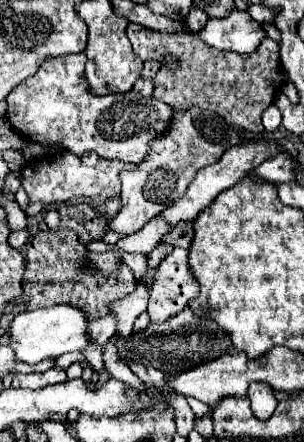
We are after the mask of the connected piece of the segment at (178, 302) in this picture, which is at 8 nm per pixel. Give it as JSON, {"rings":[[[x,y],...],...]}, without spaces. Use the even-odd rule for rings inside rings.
{"rings":[[[175,247],[159,263],[147,309],[151,323],[163,323],[169,317],[175,317],[189,305],[189,301],[199,297],[199,285],[191,279],[187,253],[189,251]]]}

